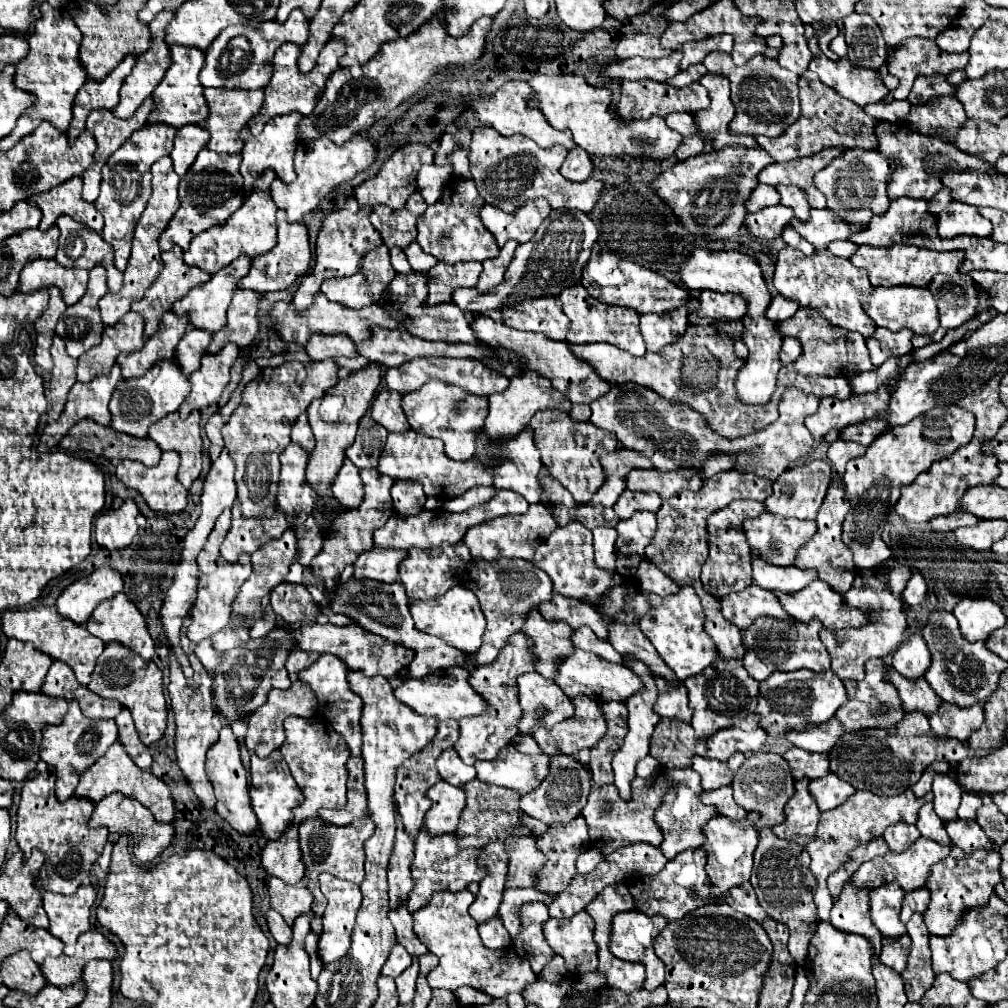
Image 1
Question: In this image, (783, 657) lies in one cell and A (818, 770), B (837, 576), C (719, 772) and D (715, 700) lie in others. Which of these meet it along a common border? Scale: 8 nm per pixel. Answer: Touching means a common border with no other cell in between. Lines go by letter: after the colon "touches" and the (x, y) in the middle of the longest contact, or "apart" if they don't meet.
A: apart
B: apart
C: apart
D: touches (747, 671)

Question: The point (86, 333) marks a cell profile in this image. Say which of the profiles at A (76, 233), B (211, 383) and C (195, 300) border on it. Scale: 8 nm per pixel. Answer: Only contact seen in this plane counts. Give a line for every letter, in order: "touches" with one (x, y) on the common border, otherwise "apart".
A: touches (105, 272)
B: apart
C: apart

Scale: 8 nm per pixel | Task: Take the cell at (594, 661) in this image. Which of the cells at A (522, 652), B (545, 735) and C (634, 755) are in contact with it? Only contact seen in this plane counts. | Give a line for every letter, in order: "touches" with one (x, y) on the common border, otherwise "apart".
A: apart
B: touches (586, 695)
C: touches (638, 677)

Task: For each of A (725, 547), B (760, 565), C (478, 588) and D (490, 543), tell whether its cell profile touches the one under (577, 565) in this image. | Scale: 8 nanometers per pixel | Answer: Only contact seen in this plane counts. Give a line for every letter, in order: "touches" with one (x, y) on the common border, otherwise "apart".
A: apart
B: apart
C: touches (545, 572)
D: touches (541, 542)

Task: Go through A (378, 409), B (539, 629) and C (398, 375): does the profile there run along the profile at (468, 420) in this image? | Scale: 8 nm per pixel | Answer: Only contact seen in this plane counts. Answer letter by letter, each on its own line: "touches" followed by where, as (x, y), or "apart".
A: touches (404, 412)
B: apart
C: touches (447, 383)

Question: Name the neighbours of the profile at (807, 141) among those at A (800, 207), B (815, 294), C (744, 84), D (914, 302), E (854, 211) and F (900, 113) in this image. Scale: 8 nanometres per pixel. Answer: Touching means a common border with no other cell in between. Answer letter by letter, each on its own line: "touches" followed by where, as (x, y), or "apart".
A: apart
B: apart
C: touches (791, 123)
D: apart
E: touches (860, 148)
F: touches (871, 115)

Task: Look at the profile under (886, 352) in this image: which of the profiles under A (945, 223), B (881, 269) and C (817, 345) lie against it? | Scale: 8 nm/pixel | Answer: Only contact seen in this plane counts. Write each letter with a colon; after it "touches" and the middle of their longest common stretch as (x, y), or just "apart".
A: apart
B: apart
C: touches (870, 360)

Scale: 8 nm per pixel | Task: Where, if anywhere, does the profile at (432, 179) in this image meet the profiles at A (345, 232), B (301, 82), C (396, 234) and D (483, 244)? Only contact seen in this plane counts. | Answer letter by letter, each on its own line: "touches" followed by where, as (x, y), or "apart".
A: apart
B: apart
C: touches (422, 197)
D: touches (436, 201)

